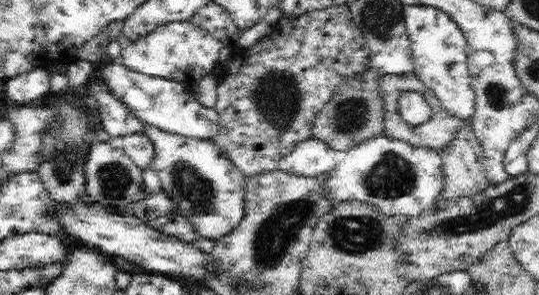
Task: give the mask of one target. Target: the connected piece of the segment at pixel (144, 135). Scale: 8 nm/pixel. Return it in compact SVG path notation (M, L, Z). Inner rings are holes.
M133 131L127 135L98 135L99 142L107 142L113 149L123 150L139 167L147 167L155 157L154 139L146 131Z

